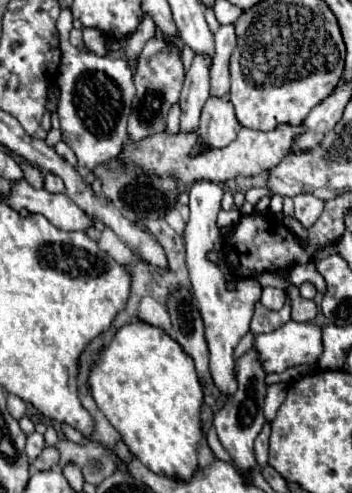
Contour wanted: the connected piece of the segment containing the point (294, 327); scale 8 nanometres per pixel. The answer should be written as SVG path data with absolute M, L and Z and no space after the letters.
M289 321L271 333L255 335L253 349L267 373L283 373L293 365L313 365L321 355L321 327Z

